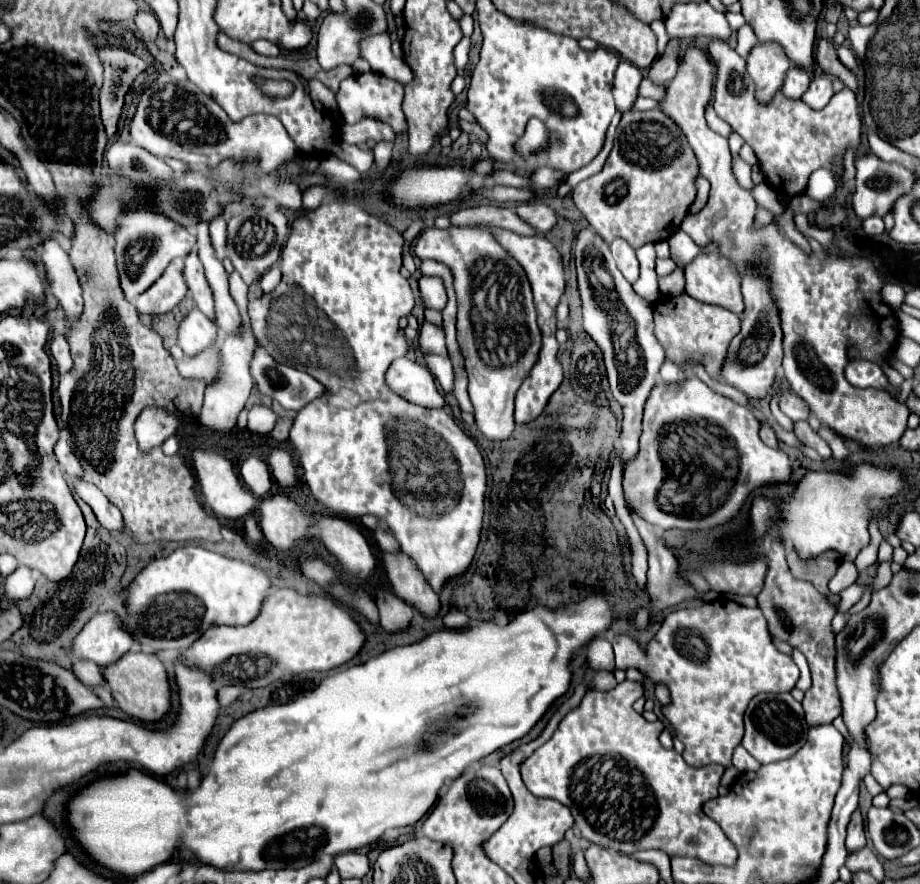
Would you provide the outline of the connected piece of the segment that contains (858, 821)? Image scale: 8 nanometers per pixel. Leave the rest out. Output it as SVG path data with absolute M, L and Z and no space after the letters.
M856 810L848 822L848 836L846 836L846 852L856 852L868 844L866 832L864 832L864 820L860 810Z

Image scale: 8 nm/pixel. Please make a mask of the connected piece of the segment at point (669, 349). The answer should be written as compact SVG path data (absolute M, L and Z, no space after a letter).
M686 292L680 296L662 296L654 302L654 336L662 344L666 358L688 372L684 360L700 360L706 372L720 380L720 368L724 366L724 356L730 340L740 332L740 318L720 306L704 304L690 298Z

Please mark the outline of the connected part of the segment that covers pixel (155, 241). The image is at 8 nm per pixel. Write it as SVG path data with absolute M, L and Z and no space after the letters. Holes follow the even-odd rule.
M138 208L134 212L128 212L124 216L120 216L118 220L118 230L114 234L116 238L116 260L118 260L118 274L120 274L120 288L124 292L124 298L126 300L134 300L136 296L140 296L142 292L146 292L146 288L150 288L152 282L156 282L156 278L166 270L166 266L178 258L178 256L188 256L188 252L192 252L196 248L196 236L190 234L186 228L182 228L180 224L152 212L152 210L146 210L146 208ZM136 240L144 240L144 242L152 242L152 248L154 248L154 254L144 262L140 264L138 272L128 272L126 270L126 264L124 264L124 256L126 256L126 250L130 244L134 244Z

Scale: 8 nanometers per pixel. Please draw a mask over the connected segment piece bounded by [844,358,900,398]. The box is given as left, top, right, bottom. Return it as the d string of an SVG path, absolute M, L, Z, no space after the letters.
M850 360L846 370L844 370L846 380L856 386L856 388L876 388L876 390L886 390L890 396L898 398L898 388L894 388L888 378L884 376L884 372L880 370L880 366L876 362L870 360Z

